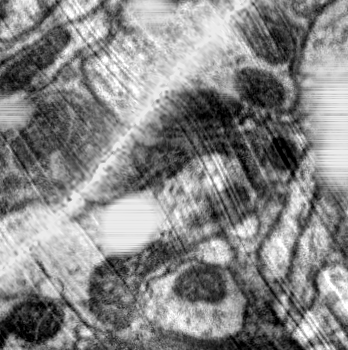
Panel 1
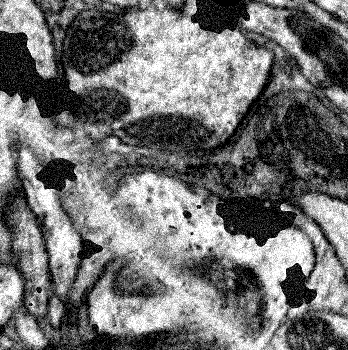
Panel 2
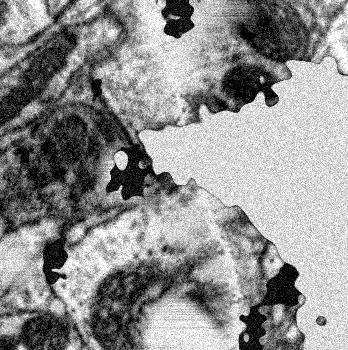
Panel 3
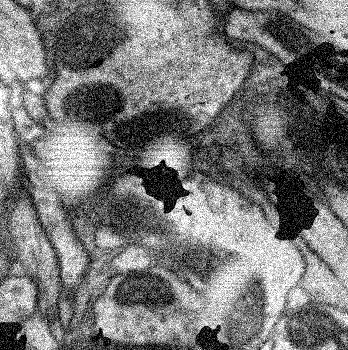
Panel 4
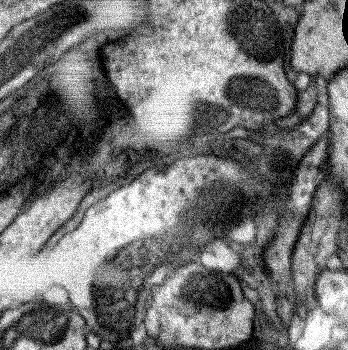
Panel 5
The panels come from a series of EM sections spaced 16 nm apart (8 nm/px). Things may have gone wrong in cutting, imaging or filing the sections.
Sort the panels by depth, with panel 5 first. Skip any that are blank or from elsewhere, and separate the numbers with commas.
5, 4, 1, 2, 3

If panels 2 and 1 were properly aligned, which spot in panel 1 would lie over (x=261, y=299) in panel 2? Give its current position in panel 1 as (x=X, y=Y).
(x=98, y=283)

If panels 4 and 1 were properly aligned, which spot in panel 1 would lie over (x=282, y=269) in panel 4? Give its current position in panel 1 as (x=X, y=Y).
(x=65, y=259)

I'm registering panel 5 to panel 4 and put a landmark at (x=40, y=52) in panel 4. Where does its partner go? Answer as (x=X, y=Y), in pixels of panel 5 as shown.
(x=295, y=45)

